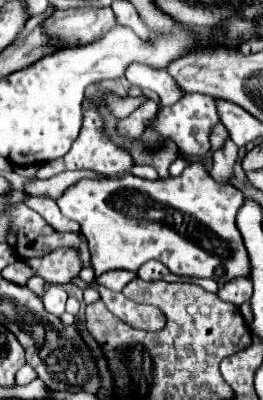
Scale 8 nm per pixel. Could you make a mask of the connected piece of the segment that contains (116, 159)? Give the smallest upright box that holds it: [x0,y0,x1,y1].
[36,98,134,178]

